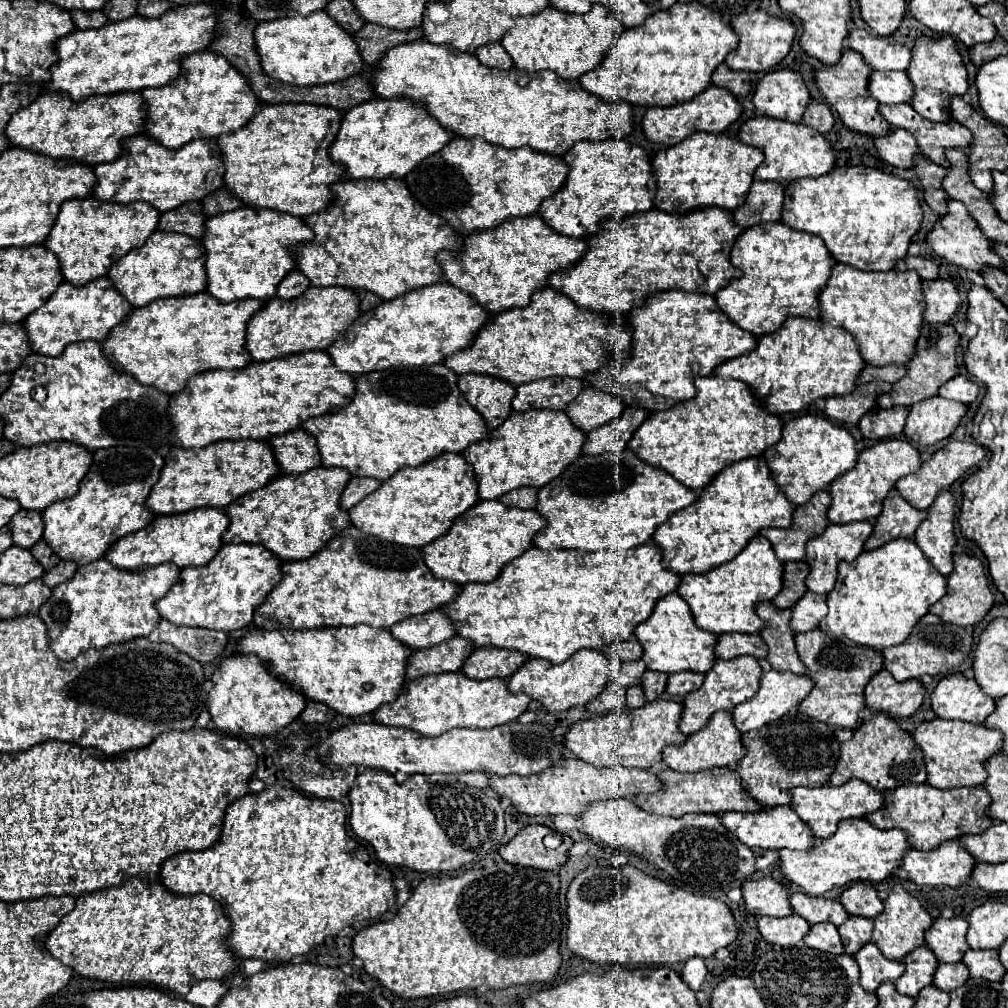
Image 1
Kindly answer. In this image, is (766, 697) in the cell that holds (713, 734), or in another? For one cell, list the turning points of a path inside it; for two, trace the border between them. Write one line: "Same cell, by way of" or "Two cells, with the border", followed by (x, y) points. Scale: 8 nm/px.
Two cells, with the border (732, 712), (734, 718), (734, 725), (736, 725), (736, 727), (743, 734)

